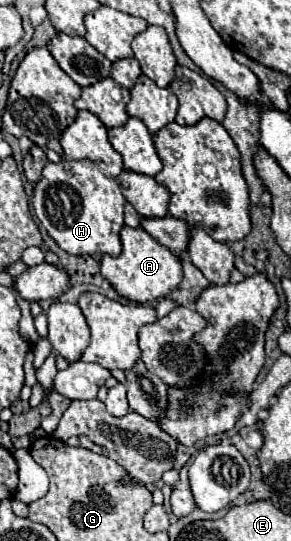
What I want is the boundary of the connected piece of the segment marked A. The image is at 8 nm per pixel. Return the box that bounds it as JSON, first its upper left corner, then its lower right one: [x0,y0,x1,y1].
[100,226,184,304]

